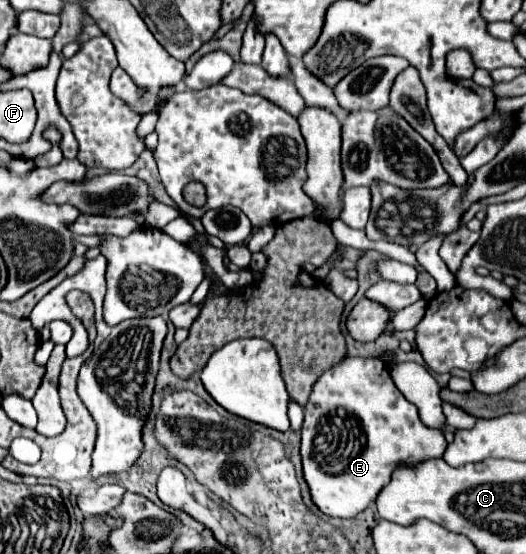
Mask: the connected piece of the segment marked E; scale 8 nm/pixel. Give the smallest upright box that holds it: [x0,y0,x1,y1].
[302,357,448,519]

